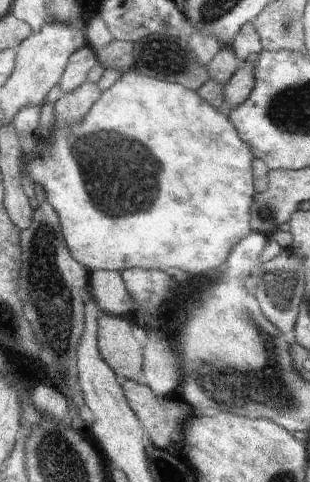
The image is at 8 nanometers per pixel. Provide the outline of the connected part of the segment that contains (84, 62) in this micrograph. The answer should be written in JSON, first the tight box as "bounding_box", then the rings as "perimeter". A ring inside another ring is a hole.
{"bounding_box":[59,45,97,93],"perimeter":[[[88,45],[78,48],[69,57],[64,73],[59,79],[61,93],[70,93],[86,82],[90,69],[97,63],[97,55],[93,48]]]}

